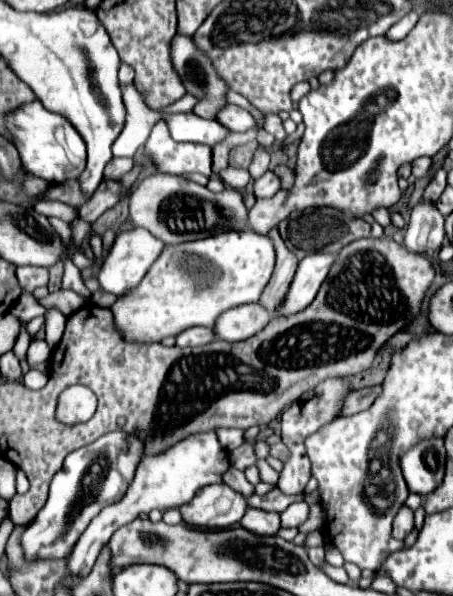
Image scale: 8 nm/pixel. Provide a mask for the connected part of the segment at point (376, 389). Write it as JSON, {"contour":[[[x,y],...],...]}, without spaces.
{"contour":[[[372,386],[372,388],[362,388],[362,390],[354,390],[352,394],[348,394],[342,402],[342,410],[340,416],[352,416],[356,412],[366,410],[372,400],[376,400],[376,396],[380,394],[380,386]]]}

